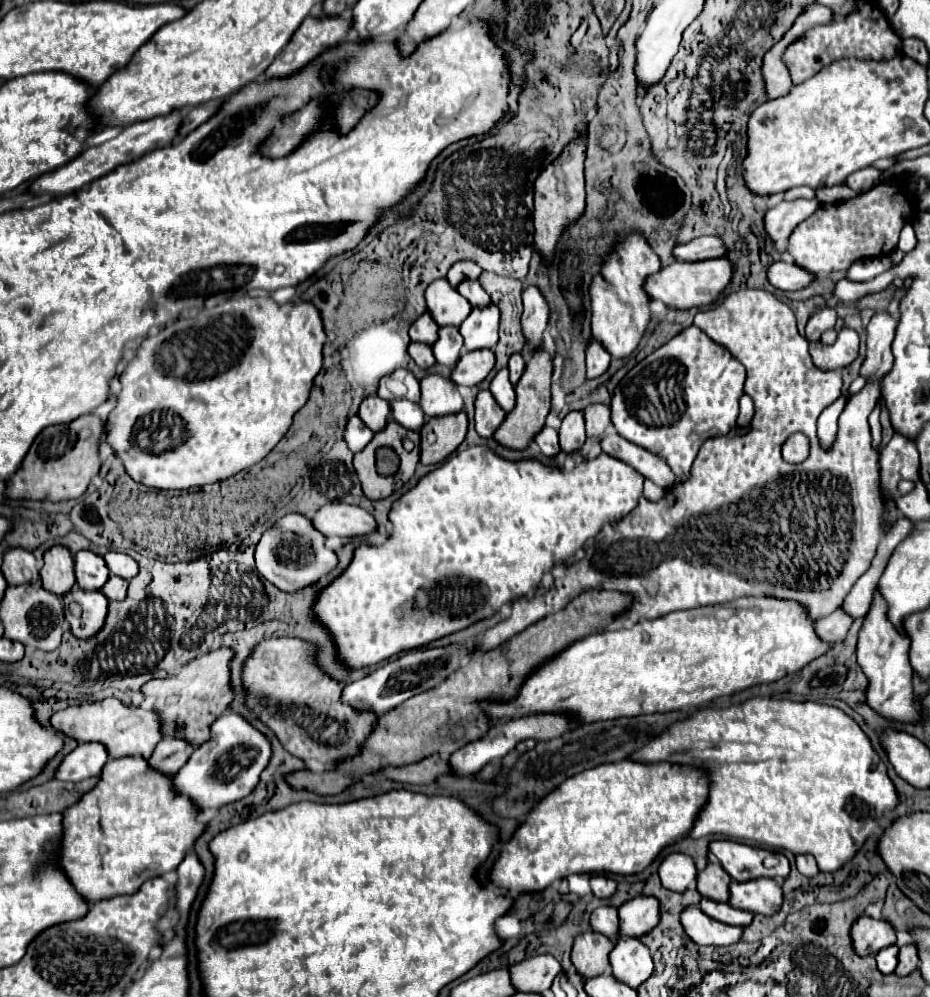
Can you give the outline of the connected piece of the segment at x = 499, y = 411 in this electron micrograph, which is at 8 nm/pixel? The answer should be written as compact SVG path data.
M481 390L475 400L475 428L481 438L491 438L505 420L503 408L495 402L489 390Z

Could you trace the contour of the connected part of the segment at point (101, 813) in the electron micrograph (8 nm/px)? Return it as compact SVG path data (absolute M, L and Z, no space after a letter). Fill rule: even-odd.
M139 756L111 758L103 768L101 782L63 814L65 834L61 864L67 876L71 876L77 892L91 904L117 894L133 894L145 880L175 870L183 856L195 846L197 838L207 830L207 824L199 822L199 806L195 806L189 796L175 790L173 774L163 774L151 768L151 764Z

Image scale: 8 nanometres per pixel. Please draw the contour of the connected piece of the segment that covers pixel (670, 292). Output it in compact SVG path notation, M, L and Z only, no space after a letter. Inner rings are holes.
M713 258L713 260L701 260L701 262L673 262L661 268L659 274L651 276L645 288L653 300L661 300L667 306L703 308L713 304L723 294L723 290L731 284L733 272L735 272L735 266L731 264L731 260L725 260L725 258Z

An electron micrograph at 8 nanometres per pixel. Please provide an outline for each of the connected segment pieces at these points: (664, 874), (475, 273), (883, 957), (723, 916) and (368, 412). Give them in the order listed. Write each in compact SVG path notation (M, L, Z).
M669 854L659 866L661 884L673 892L685 892L697 878L697 866L687 854Z
M457 262L451 266L449 274L447 274L447 280L453 288L457 288L463 280L477 280L481 274L481 268L473 262Z
M887 946L877 954L877 968L883 974L893 974L897 968L897 946Z
M703 898L699 902L699 908L711 916L713 920L719 920L723 924L731 924L731 926L747 926L753 920L751 912L743 912L737 908L731 908L731 904L723 904L723 902L715 902L709 898Z
M369 396L359 406L359 418L373 430L381 432L387 426L391 414L391 404L387 400L381 400L379 396Z

